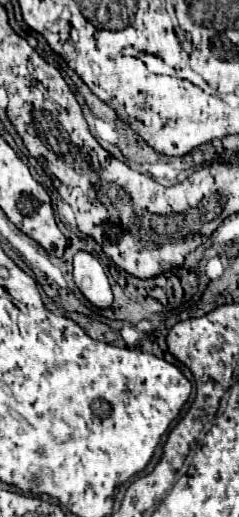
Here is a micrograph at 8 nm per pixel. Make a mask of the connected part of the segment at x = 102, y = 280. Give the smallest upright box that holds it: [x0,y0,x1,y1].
[74,253,112,309]

